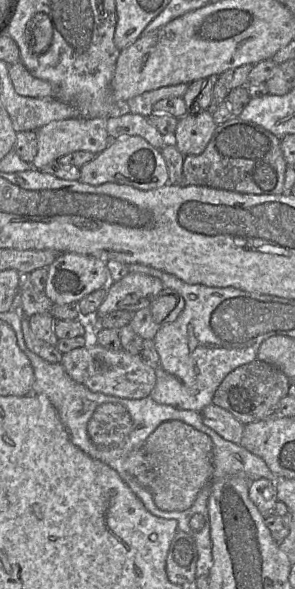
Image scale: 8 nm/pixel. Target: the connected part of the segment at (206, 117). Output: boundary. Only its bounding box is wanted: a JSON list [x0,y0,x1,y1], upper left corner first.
[169,113,216,156]

